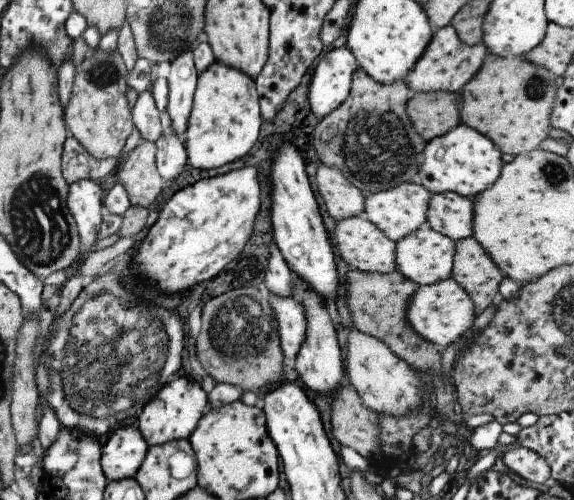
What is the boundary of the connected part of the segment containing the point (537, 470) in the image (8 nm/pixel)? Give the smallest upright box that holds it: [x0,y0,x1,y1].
[500,444,550,484]

